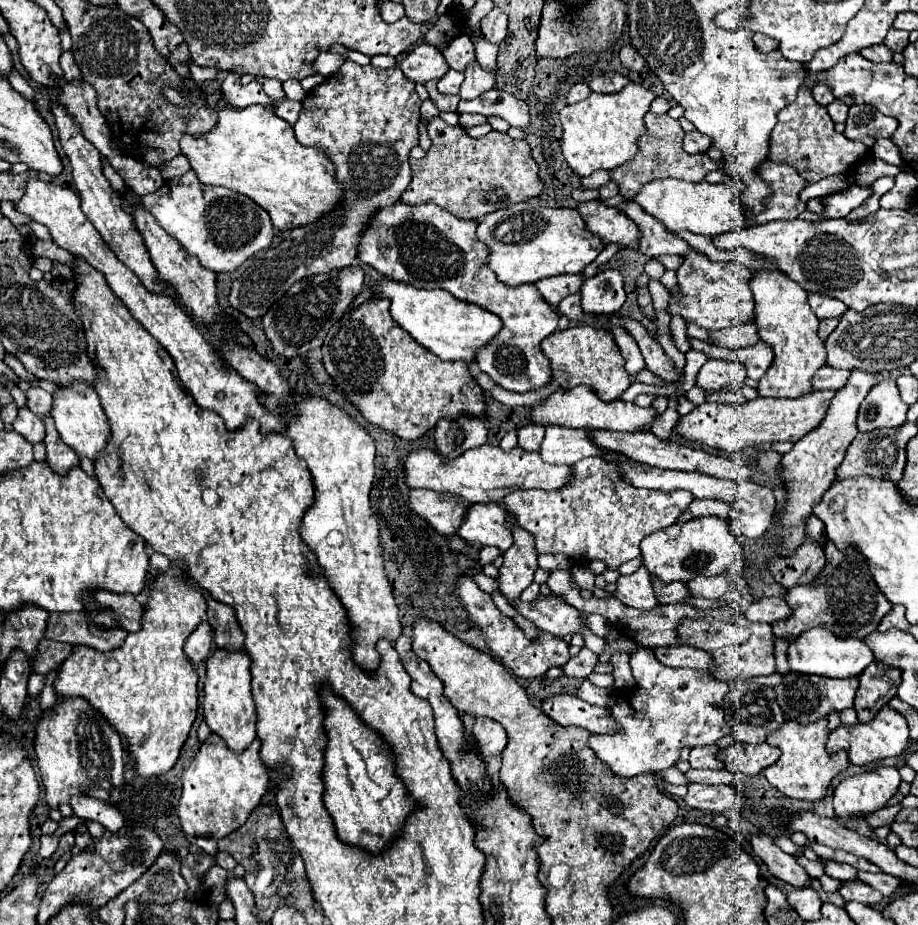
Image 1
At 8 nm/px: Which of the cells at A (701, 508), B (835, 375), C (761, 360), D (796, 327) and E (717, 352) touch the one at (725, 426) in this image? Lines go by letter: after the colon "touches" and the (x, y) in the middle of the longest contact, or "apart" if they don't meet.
A: apart
B: touches (826, 389)
C: apart
D: touches (786, 397)
E: apart

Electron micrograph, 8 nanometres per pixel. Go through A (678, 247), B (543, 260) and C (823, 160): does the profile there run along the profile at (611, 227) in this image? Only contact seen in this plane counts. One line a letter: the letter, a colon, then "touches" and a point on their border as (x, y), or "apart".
A: touches (633, 222)
B: touches (588, 228)
C: apart

